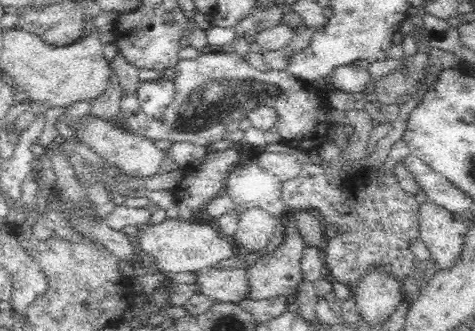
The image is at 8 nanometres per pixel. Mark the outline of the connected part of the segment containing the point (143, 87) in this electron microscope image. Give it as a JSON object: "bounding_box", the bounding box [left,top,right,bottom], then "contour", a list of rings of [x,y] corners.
{"bounding_box":[136,77,175,121],"contour":[[[162,77],[160,80],[141,82],[136,94],[140,109],[148,117],[160,121],[175,96],[175,85]]]}

